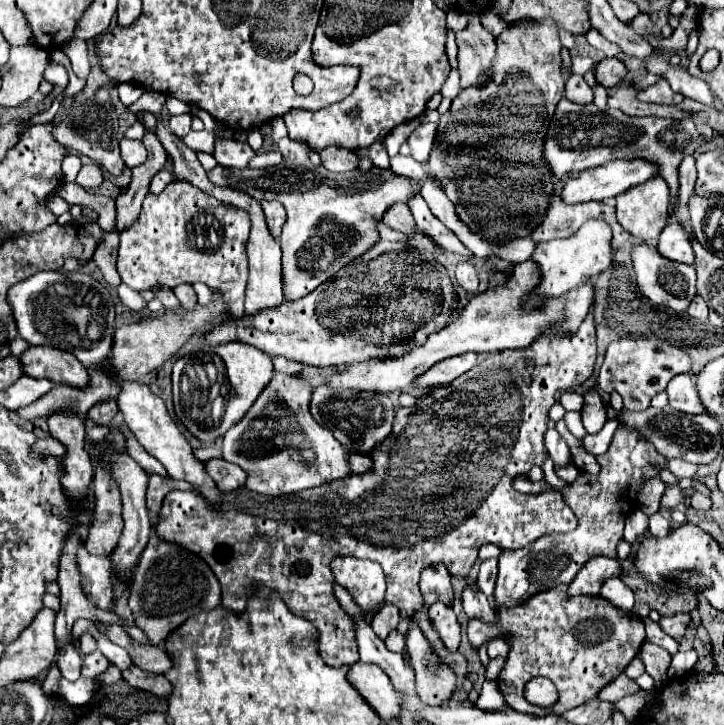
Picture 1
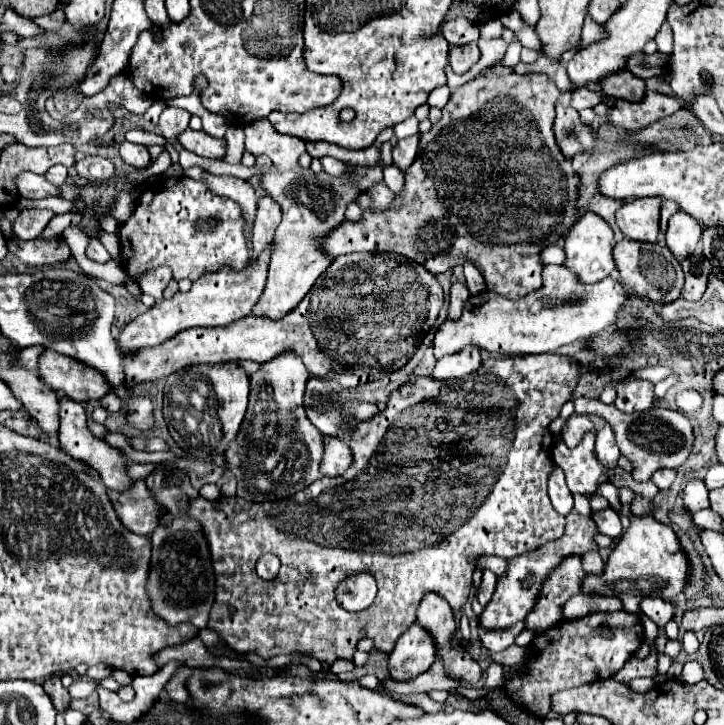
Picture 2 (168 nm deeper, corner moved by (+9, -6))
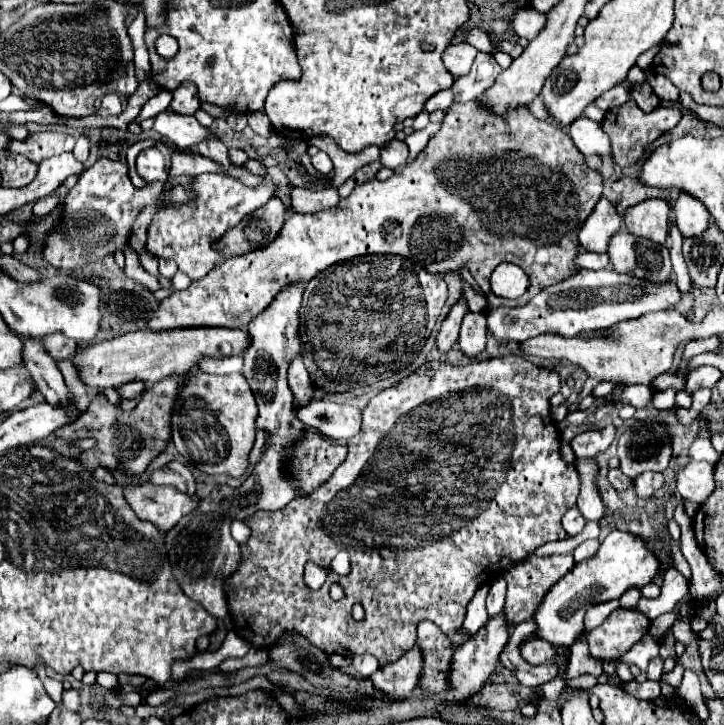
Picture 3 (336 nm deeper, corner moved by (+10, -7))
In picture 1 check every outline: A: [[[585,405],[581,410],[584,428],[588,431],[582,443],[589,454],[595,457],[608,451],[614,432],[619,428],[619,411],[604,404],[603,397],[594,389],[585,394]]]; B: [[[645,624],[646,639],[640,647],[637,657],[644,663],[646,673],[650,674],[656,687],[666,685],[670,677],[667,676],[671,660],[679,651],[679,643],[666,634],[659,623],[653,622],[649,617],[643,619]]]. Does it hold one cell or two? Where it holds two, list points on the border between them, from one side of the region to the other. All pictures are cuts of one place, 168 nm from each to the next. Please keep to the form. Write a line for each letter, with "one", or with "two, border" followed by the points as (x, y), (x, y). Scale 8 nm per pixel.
A: two, border (607, 409), (606, 420), (602, 427), (597, 432), (588, 432)
B: two, border (645, 641), (651, 641), (660, 645), (672, 657)

